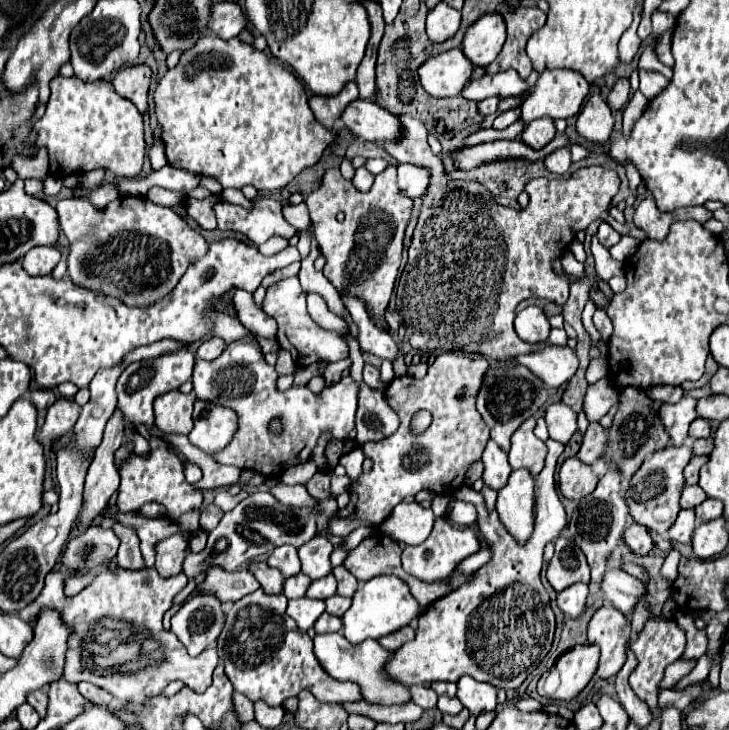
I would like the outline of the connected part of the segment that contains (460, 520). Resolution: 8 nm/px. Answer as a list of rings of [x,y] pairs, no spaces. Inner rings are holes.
[[[452,498],[452,502],[450,502],[450,506],[448,506],[448,516],[456,522],[456,524],[466,524],[466,526],[470,526],[470,524],[476,524],[476,520],[478,520],[478,512],[476,512],[476,508],[472,506],[472,504],[468,504],[468,502],[458,502],[458,500],[454,500]]]

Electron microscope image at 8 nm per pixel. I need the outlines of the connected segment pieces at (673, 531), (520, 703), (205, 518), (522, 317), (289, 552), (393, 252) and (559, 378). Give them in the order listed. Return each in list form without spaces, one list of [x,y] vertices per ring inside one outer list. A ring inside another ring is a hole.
[[[680,510],[678,520],[674,522],[674,526],[668,530],[668,536],[672,542],[680,542],[680,544],[688,544],[692,540],[692,532],[694,532],[694,510]]]
[[[518,698],[516,706],[522,712],[540,711],[542,703],[533,698]]]
[[[210,504],[210,506],[206,506],[206,508],[202,510],[200,526],[202,526],[202,528],[206,528],[206,530],[212,530],[214,526],[218,526],[218,522],[220,522],[220,518],[222,518],[222,516],[224,516],[224,512],[222,512],[218,506]]]
[[[528,306],[522,312],[518,312],[514,326],[516,326],[516,334],[528,344],[546,342],[548,334],[550,334],[548,318],[544,316],[542,308],[538,308],[538,306]]]
[[[278,546],[268,558],[268,566],[278,568],[286,578],[298,574],[300,572],[298,550],[294,546]]]
[[[390,166],[382,174],[378,174],[370,192],[356,190],[352,182],[342,178],[340,170],[332,168],[324,174],[322,186],[306,198],[306,206],[316,226],[314,232],[320,250],[324,252],[326,258],[324,276],[338,288],[338,292],[368,302],[374,314],[372,320],[376,324],[378,322],[386,324],[384,310],[394,290],[394,282],[402,260],[404,232],[410,222],[410,212],[414,206],[412,198],[404,196],[398,190],[396,166]],[[338,212],[346,214],[342,222],[338,222],[336,218]]]
[[[548,344],[546,348],[530,354],[520,354],[516,362],[530,368],[540,380],[544,380],[548,388],[560,388],[574,376],[578,368],[576,352],[570,346],[554,344]]]

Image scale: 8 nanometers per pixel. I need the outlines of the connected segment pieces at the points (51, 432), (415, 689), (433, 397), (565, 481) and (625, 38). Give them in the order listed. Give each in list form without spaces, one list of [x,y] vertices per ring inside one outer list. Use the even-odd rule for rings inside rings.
[[[58,398],[46,414],[46,422],[42,426],[42,438],[52,440],[60,434],[66,434],[74,428],[80,414],[80,406],[72,398]]]
[[[418,684],[418,686],[412,686],[410,692],[412,692],[412,700],[414,700],[420,708],[424,708],[424,710],[428,710],[428,708],[436,708],[438,694],[436,694],[432,688],[426,688],[426,686]]]
[[[444,352],[428,368],[424,378],[394,378],[384,394],[400,416],[400,428],[390,438],[366,442],[362,446],[364,454],[374,460],[374,466],[370,472],[358,476],[350,488],[348,506],[336,510],[328,520],[328,530],[320,532],[320,536],[348,536],[358,526],[378,526],[390,516],[398,502],[406,496],[416,496],[420,490],[446,496],[460,490],[468,466],[480,460],[490,438],[490,430],[476,410],[476,394],[486,370],[488,362],[484,356],[470,358],[470,354]],[[418,410],[428,410],[432,414],[432,424],[422,434],[412,434],[410,420]]]
[[[578,458],[564,460],[560,468],[560,492],[566,498],[580,500],[586,494],[590,494],[598,484],[598,476],[592,472],[588,464],[584,464]]]
[[[636,14],[632,26],[630,26],[630,28],[622,34],[622,38],[620,38],[618,48],[620,48],[620,60],[622,60],[624,64],[630,64],[630,62],[632,62],[632,58],[636,56],[636,52],[638,52],[638,48],[640,48],[640,44],[642,44],[642,40],[640,40],[638,34],[636,34],[638,24],[640,24],[640,18],[638,18],[638,14]]]

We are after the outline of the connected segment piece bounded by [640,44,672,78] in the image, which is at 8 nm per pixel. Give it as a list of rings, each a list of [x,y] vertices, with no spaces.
[[[650,44],[644,52],[642,52],[642,56],[640,56],[640,70],[652,70],[652,72],[660,72],[660,74],[664,74],[664,76],[672,76],[672,68],[668,68],[668,66],[664,66],[658,58],[656,58],[656,54],[654,54],[654,48],[652,48],[654,44]]]

